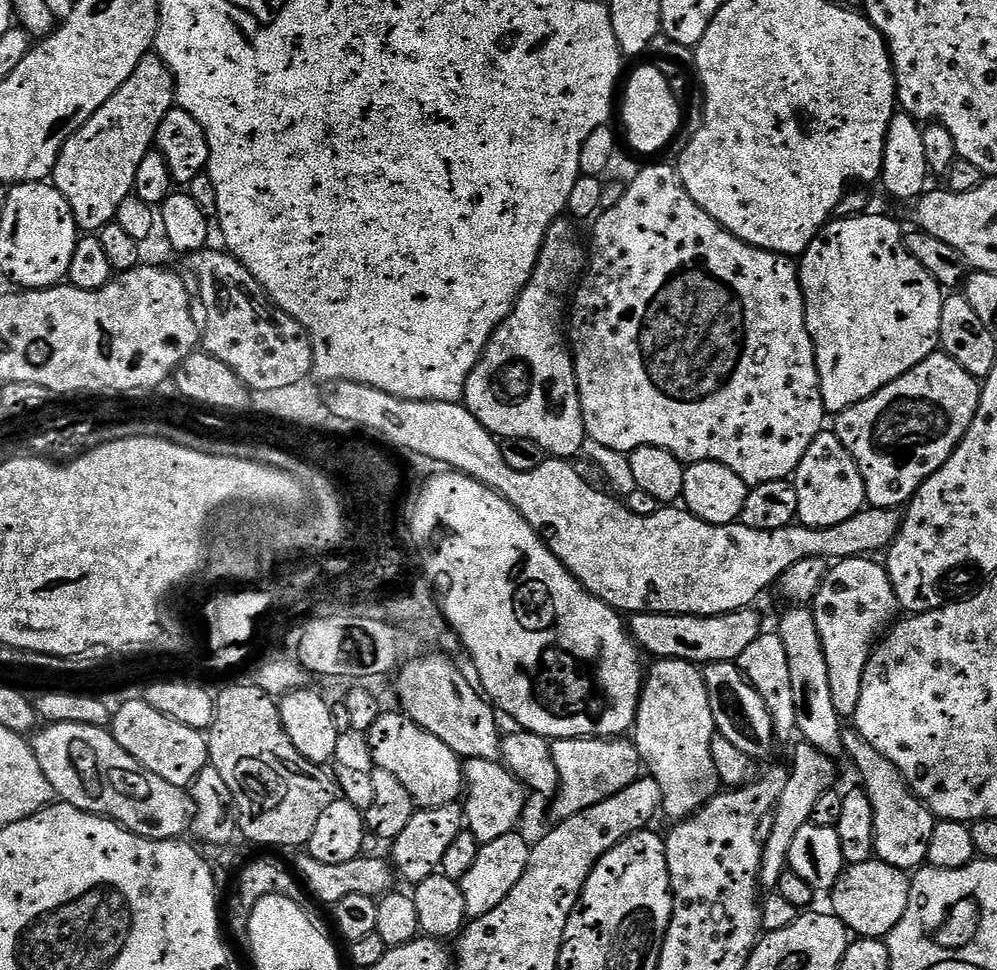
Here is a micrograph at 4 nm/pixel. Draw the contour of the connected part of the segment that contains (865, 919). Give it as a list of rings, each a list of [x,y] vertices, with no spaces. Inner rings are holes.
[[[879,858],[847,865],[836,885],[830,890],[831,915],[839,918],[853,937],[865,940],[887,938],[894,926],[902,922],[902,914],[906,914],[911,885],[912,881],[905,869],[890,866]]]

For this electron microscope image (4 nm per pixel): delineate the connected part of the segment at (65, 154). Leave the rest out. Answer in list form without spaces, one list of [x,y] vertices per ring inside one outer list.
[[[149,54],[142,58],[142,62],[138,62],[134,74],[130,74],[130,78],[122,82],[117,92],[62,146],[50,180],[60,191],[62,198],[66,198],[81,233],[99,234],[107,224],[115,221],[118,206],[122,206],[122,202],[133,195],[134,174],[138,174],[138,165],[142,158],[153,151],[156,131],[162,118],[166,118],[166,114],[175,104],[176,83],[172,71],[160,56]]]

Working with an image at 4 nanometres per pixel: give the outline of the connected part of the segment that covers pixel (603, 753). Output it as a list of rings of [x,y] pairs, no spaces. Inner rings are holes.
[[[581,738],[551,741],[560,785],[551,801],[557,821],[570,818],[641,779],[642,765],[635,743],[628,738]]]

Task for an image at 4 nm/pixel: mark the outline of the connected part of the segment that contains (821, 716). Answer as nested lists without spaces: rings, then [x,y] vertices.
[[[792,606],[792,609],[780,620],[778,631],[782,638],[782,646],[786,646],[786,658],[790,658],[790,687],[794,689],[794,710],[796,711],[796,732],[801,736],[803,743],[822,750],[833,758],[845,755],[842,742],[842,718],[838,710],[834,710],[834,698],[830,694],[830,670],[826,670],[826,654],[822,646],[822,638],[818,634],[816,620],[812,616],[812,609],[808,606]]]

